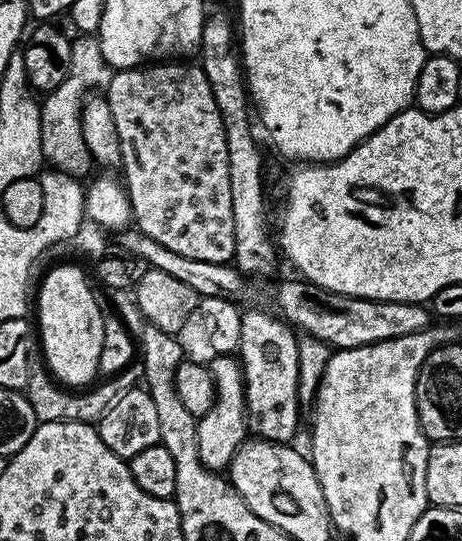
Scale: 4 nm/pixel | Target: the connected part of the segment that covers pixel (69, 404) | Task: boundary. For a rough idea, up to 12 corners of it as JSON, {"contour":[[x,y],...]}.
{"contour":[[42,343],[31,351],[25,395],[39,424],[94,425],[136,387],[132,366],[86,390],[51,375]]}

